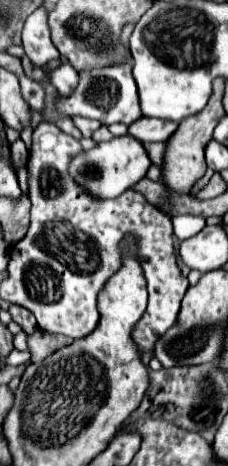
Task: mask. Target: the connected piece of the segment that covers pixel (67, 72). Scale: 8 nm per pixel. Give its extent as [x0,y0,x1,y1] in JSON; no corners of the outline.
[49,65,79,95]

